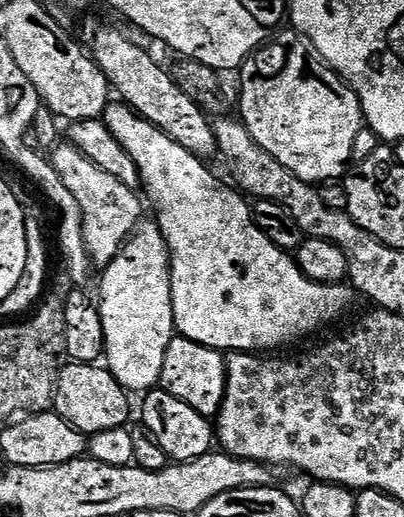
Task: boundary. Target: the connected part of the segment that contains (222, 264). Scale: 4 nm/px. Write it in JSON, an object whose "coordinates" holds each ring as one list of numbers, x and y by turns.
{"coordinates":[[114,101,107,106,104,121,108,125,110,132,124,145,124,149,136,161,136,165,142,174,142,187,146,191,145,198,154,202,154,207,159,211,156,221,162,230,162,236,166,238,166,248,170,251,170,288,172,289,172,309,174,310,174,325,177,334,184,339,191,339,200,345,210,347,214,351,223,353,233,353,235,351,248,351,251,353,274,353,277,347,286,347,289,343,294,343,297,339,302,339,305,335,310,335,313,331,318,331,321,327,326,327,329,323,334,323,350,306,353,305,356,295,349,286,340,283,317,283,312,281,303,273,298,266,295,256,289,251,282,250,275,245,268,236,260,229,260,225,254,220,254,213,251,204,233,186,229,187,226,183,221,183,212,172,206,168,207,164,201,159,197,159,188,149,176,145,172,137,168,137,156,125,152,125,143,119,133,107,126,106,121,101]]}

